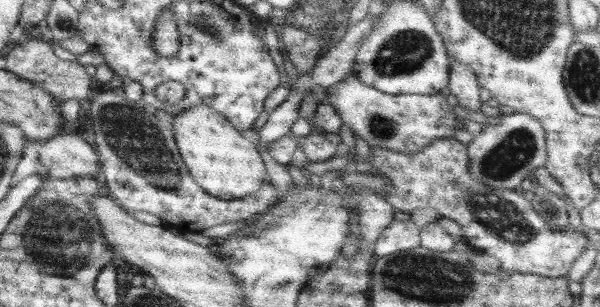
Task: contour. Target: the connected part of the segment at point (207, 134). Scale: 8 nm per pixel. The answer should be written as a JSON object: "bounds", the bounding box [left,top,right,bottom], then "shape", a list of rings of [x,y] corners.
{"bounds":[170,105,268,200],"shape":[[[199,105],[179,110],[170,124],[187,172],[207,195],[224,200],[243,198],[255,192],[268,177],[252,139],[238,132],[211,107]]]}

